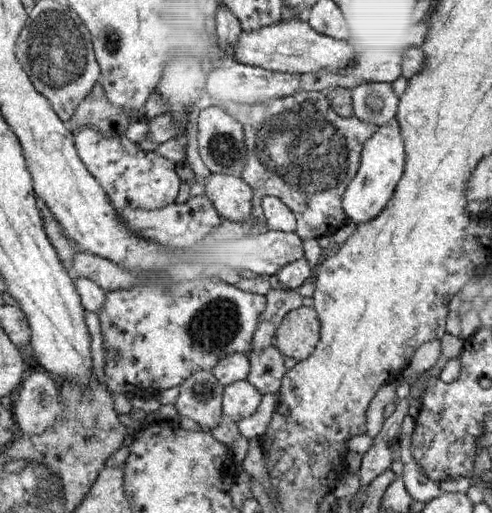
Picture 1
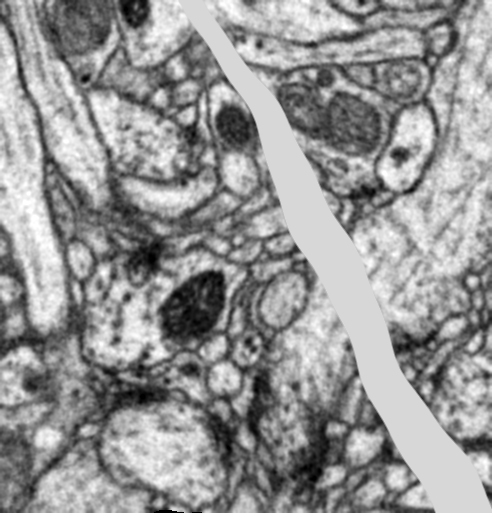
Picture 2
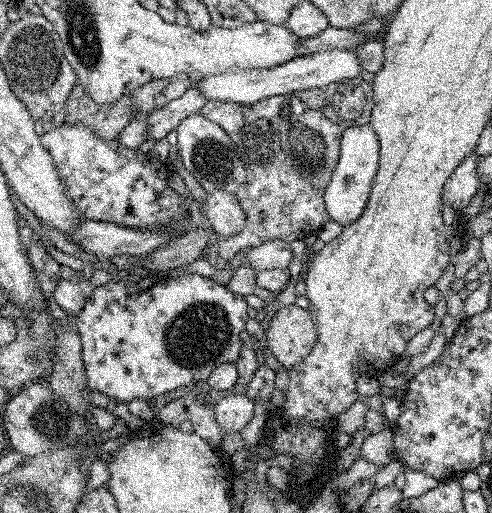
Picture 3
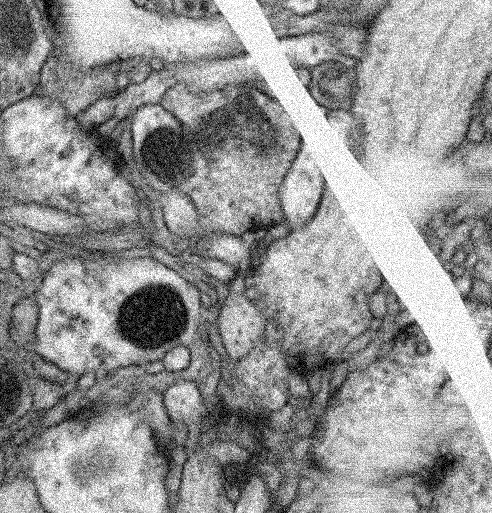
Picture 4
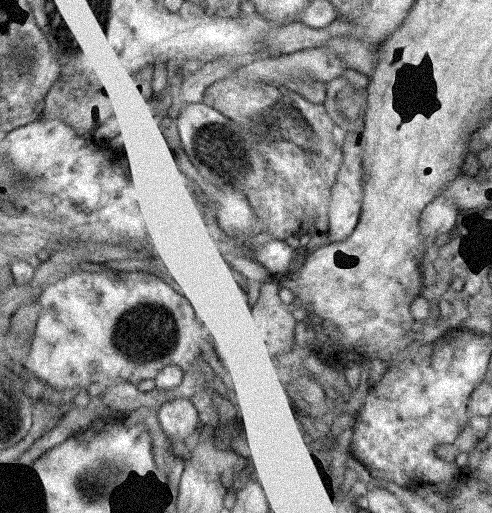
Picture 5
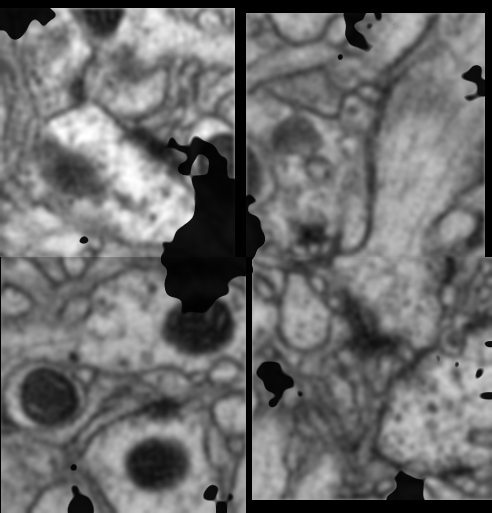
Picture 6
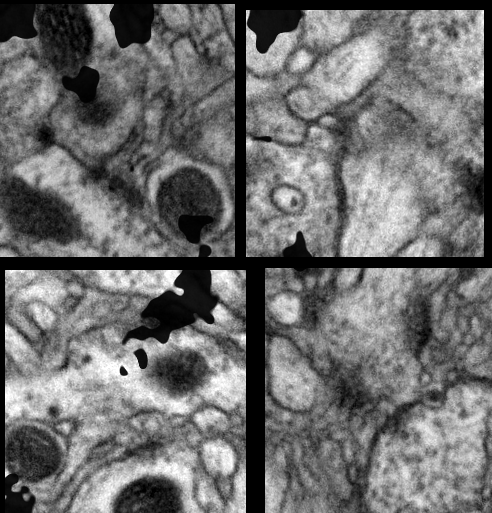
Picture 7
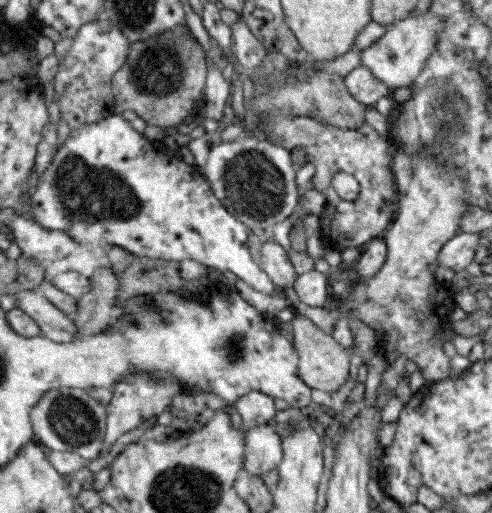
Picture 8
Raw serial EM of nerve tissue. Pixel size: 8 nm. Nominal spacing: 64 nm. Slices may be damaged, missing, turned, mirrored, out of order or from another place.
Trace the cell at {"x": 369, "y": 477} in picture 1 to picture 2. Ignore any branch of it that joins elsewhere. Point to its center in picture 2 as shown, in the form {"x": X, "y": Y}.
{"x": 363, "y": 446}

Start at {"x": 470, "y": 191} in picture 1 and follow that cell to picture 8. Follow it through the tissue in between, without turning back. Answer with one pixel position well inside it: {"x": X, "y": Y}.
{"x": 460, "y": 252}

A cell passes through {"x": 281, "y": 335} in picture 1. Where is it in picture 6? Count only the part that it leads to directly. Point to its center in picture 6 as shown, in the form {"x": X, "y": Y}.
{"x": 306, "y": 318}

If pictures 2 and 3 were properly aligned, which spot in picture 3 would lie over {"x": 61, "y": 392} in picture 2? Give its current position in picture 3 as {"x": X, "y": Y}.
{"x": 76, "y": 432}

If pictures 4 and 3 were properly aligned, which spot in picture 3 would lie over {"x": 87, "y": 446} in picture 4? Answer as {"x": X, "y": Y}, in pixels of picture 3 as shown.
{"x": 156, "y": 461}

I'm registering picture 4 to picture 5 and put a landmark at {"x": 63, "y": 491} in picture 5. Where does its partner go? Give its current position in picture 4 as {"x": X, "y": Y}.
{"x": 54, "y": 472}

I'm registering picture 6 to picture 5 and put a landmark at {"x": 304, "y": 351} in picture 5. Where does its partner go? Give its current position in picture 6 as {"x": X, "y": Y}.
{"x": 339, "y": 344}

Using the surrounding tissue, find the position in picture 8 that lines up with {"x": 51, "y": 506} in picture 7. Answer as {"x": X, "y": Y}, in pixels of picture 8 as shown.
{"x": 94, "y": 475}

